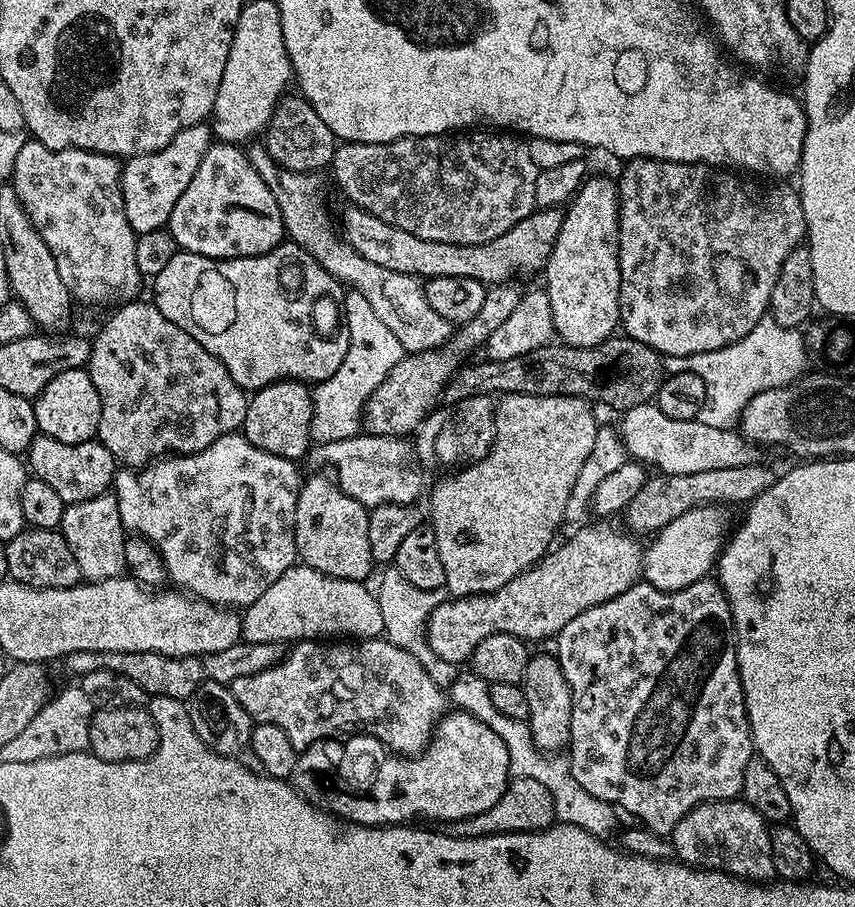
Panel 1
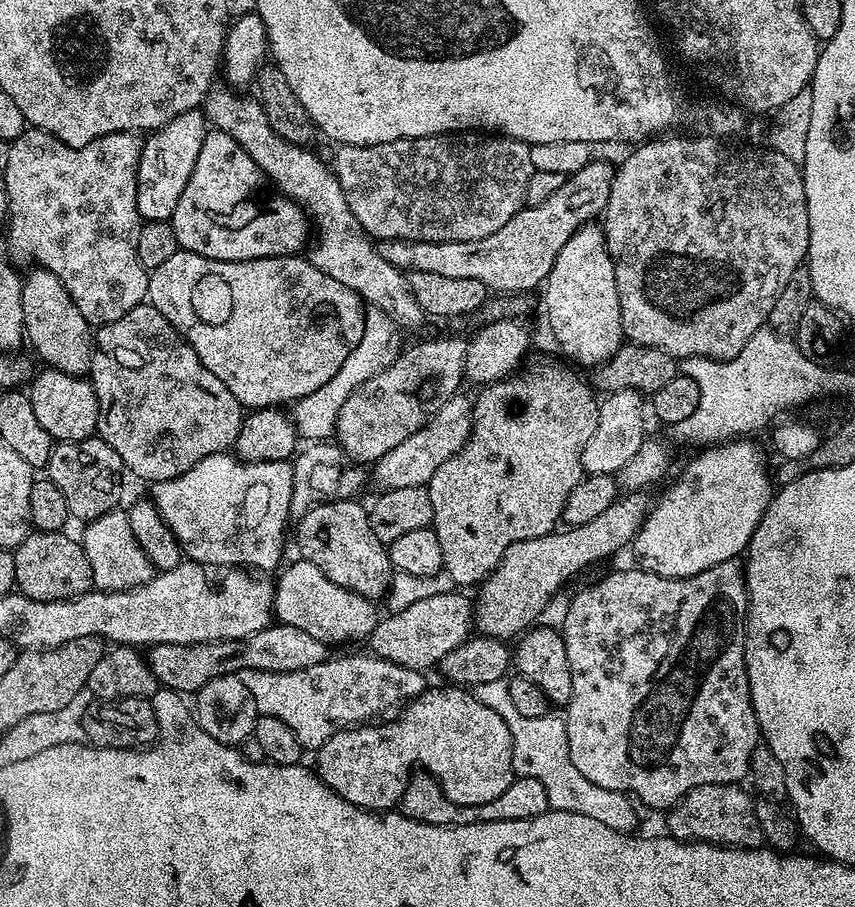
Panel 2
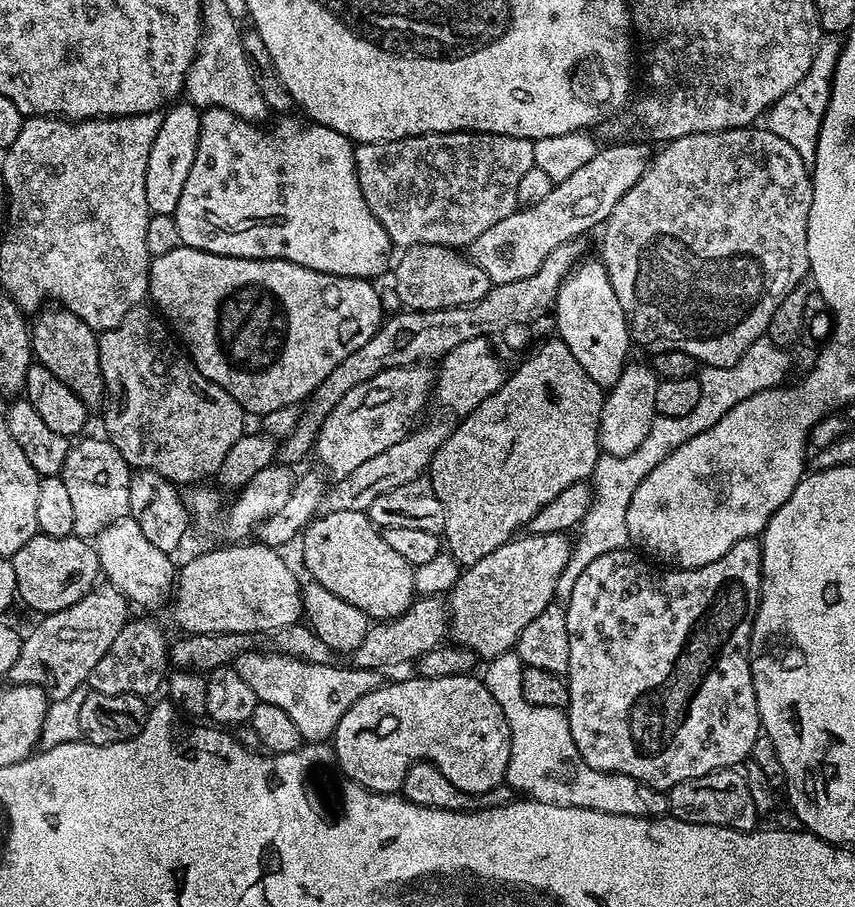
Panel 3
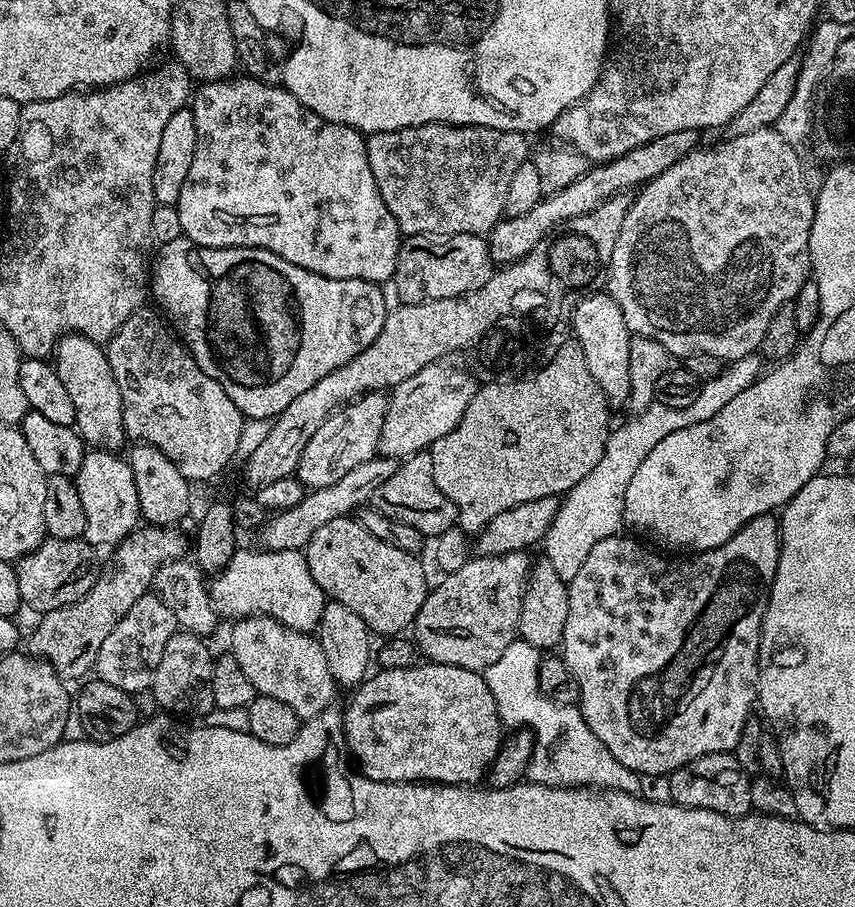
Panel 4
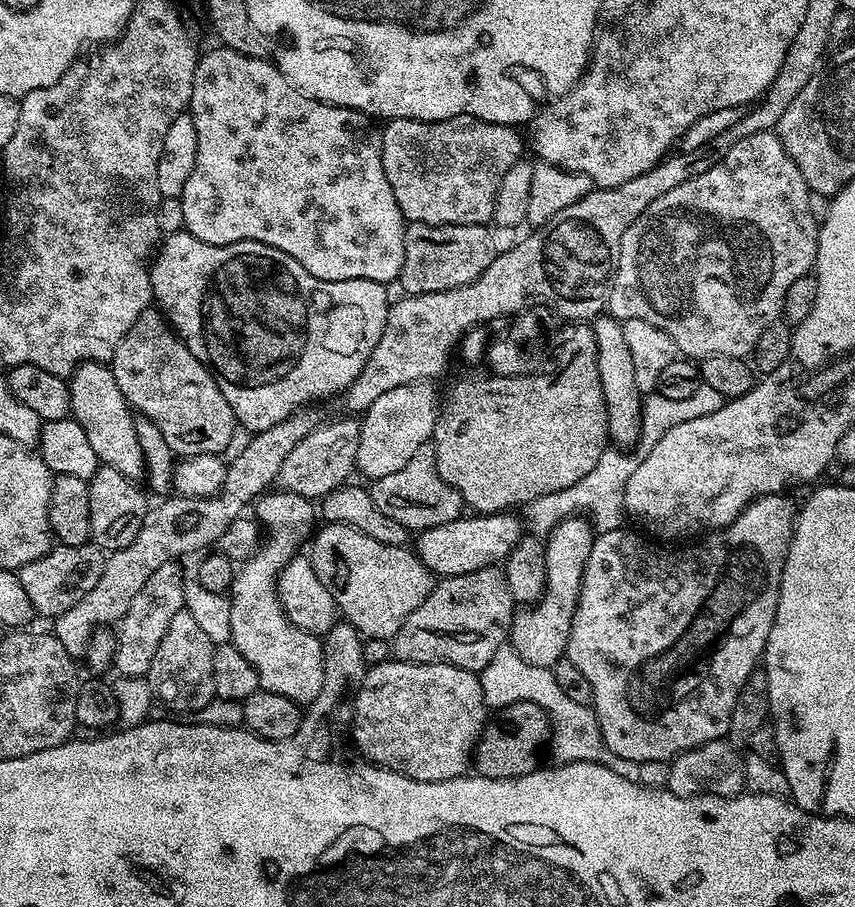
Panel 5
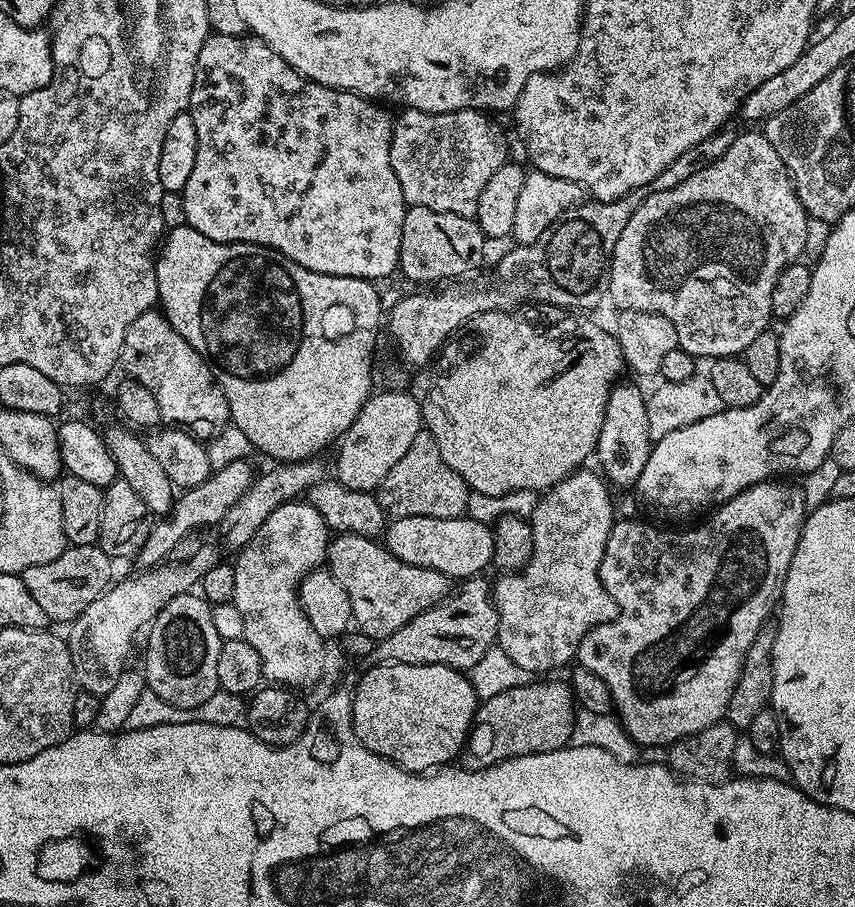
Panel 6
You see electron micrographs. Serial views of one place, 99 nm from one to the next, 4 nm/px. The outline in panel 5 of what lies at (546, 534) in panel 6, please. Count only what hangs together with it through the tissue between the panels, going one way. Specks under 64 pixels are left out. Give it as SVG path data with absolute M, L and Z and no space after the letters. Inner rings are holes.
M569 518L557 523L556 529L546 537L546 586L539 600L515 613L511 622L510 647L526 662L534 666L551 668L565 659L570 638L570 626L578 606L582 576L590 558L594 529L587 519Z

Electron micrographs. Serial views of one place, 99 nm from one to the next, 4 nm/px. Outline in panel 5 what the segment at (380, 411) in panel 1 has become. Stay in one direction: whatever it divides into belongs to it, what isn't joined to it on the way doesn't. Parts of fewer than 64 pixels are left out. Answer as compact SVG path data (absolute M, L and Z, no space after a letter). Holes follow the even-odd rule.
M356 418L348 419L352 420L332 420L329 424L327 422L321 423L310 434L306 434L306 438L302 438L302 442L298 442L298 446L294 446L294 450L290 450L289 456L283 460L282 467L278 470L275 487L281 492L302 494L302 498L316 502L326 494L330 494L330 490L349 483L351 476L348 475L353 475L356 472L360 420Z

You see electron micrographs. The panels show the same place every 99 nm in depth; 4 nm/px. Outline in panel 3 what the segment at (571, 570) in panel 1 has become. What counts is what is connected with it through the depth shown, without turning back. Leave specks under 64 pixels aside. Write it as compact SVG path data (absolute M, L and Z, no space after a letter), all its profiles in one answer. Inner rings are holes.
M423 596L413 601L411 607L392 620L377 621L369 625L358 650L350 654L357 668L385 670L408 662L413 663L424 653L441 645L449 629L450 613L445 601L437 596Z

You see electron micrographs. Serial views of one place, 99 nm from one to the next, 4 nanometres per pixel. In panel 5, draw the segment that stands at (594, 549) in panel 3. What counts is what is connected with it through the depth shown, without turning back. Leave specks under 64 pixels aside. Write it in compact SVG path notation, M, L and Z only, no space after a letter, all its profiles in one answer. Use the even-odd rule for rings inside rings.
M701 383L700 388L686 398L666 398L666 394L653 390L643 397L643 402L642 430L634 450L609 446L604 449L602 458L598 458L594 470L586 474L586 478L574 482L574 486L566 486L566 490L558 490L554 494L542 494L537 500L533 500L526 508L531 535L546 538L556 529L559 521L575 517L577 514L586 518L597 533L621 527L626 520L624 511L626 482L630 482L630 474L638 470L638 462L646 458L646 454L650 454L654 442L658 442L658 438L662 438L666 430L674 430L676 424L690 422L690 418L706 418L706 414L714 414L714 410L720 408L722 399L717 391Z

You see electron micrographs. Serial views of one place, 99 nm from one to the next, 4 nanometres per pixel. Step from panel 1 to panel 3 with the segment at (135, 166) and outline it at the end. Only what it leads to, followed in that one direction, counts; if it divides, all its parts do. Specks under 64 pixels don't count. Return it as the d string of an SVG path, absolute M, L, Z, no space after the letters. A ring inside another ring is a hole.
M176 102L162 115L162 126L158 126L154 146L150 146L150 159L146 162L146 206L153 216L175 216L178 210L178 198L182 198L190 165L194 163L194 154L198 154L200 114L201 109L190 103Z

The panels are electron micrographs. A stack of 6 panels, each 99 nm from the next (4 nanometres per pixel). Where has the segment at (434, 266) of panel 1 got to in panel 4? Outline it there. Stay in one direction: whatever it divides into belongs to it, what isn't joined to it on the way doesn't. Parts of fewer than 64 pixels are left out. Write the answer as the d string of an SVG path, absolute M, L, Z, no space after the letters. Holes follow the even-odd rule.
M674 130L674 134L662 134L662 138L654 138L654 142L638 146L630 150L630 154L622 154L622 158L614 158L605 164L589 167L588 172L582 174L582 178L578 178L578 182L570 182L566 190L545 195L544 199L538 202L538 206L534 206L534 210L530 210L529 213L505 217L486 237L493 265L503 266L520 260L535 245L543 243L543 240L560 225L594 210L617 192L637 189L653 180L658 174L662 174L662 170L670 170L674 162L696 151L701 143L700 136L701 133L697 130Z

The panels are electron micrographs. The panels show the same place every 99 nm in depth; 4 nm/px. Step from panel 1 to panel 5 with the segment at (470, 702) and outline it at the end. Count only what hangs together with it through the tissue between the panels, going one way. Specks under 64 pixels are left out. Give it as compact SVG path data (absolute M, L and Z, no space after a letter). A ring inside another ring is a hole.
M503 646L478 675L482 686L482 698L489 709L499 710L514 702L534 702L544 708L544 713L552 721L550 749L552 748L553 761L556 764L594 762L604 764L610 770L614 770L614 774L622 774L622 778L635 784L645 779L645 769L641 765L618 758L618 754L608 749L595 712L589 706L581 706L579 702L572 701L558 686L558 678L554 678L551 668L534 666L510 646Z

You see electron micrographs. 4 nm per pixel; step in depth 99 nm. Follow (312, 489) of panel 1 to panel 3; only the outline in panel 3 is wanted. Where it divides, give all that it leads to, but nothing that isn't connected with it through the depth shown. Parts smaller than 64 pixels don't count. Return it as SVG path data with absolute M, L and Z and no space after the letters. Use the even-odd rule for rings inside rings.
M334 510L317 515L304 529L304 564L313 581L338 594L350 606L358 606L369 621L392 620L417 599L413 567L386 542L383 531L373 524L367 511Z

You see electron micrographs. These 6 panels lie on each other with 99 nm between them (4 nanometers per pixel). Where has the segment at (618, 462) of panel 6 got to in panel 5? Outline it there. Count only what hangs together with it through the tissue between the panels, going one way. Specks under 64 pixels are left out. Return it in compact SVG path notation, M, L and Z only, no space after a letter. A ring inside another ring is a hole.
M601 314L591 321L590 327L598 350L598 374L606 406L608 438L615 447L628 450L636 445L640 437L644 402L638 382L634 382L634 362L630 346L626 343L624 325L611 314Z

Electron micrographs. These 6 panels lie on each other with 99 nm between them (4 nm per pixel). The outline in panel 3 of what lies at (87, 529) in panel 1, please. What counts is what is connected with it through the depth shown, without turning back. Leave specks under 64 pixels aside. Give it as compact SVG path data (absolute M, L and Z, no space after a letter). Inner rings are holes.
M124 516L106 526L106 530L95 536L94 547L103 579L123 593L133 605L156 604L159 600L169 599L178 575L177 565L172 565L173 557L169 553L158 550L158 546L153 546L144 537L132 516Z

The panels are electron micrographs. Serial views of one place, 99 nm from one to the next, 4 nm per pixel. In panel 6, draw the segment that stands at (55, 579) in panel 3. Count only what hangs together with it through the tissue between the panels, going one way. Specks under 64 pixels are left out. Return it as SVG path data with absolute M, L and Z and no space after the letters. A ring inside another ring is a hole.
M99 543L90 546L69 546L65 548L54 562L42 562L42 566L30 566L24 573L22 579L26 590L46 610L49 621L65 620L71 622L94 602L113 583L112 576L113 557L107 556Z

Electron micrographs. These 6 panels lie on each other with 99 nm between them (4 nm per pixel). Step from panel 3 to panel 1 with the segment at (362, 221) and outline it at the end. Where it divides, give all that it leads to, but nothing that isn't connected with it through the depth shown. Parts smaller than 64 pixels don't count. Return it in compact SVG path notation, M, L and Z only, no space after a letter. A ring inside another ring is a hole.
M213 142L210 150L206 150L206 155L202 157L190 186L186 186L182 198L178 198L174 214L170 214L168 219L166 227L176 240L177 249L209 256L215 260L233 260L239 256L266 254L285 243L284 220L280 216L278 202L267 188L252 188L252 180L254 184L252 163L248 160L247 151L243 147Z

